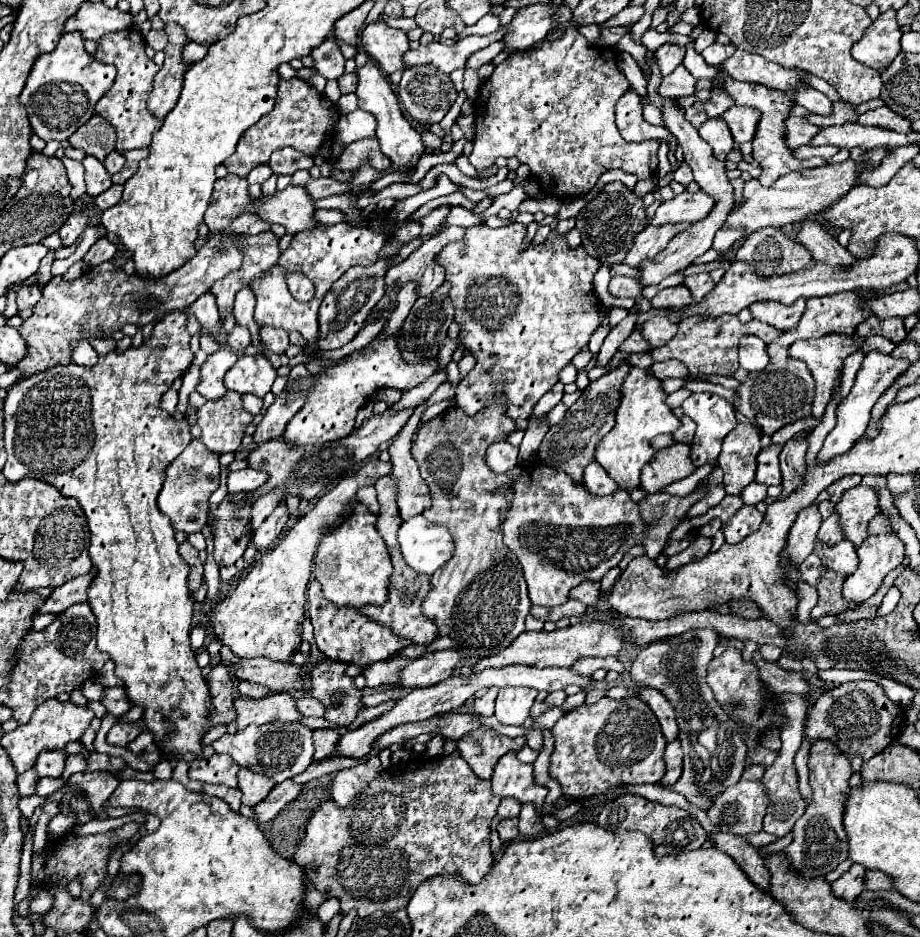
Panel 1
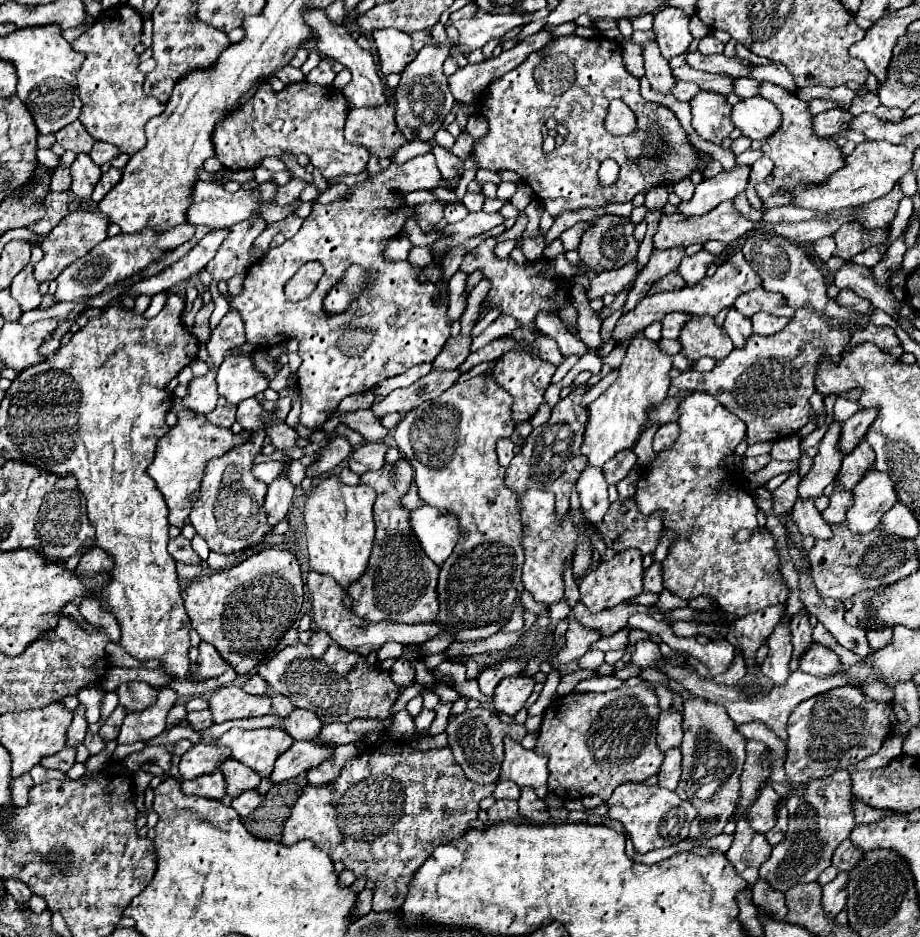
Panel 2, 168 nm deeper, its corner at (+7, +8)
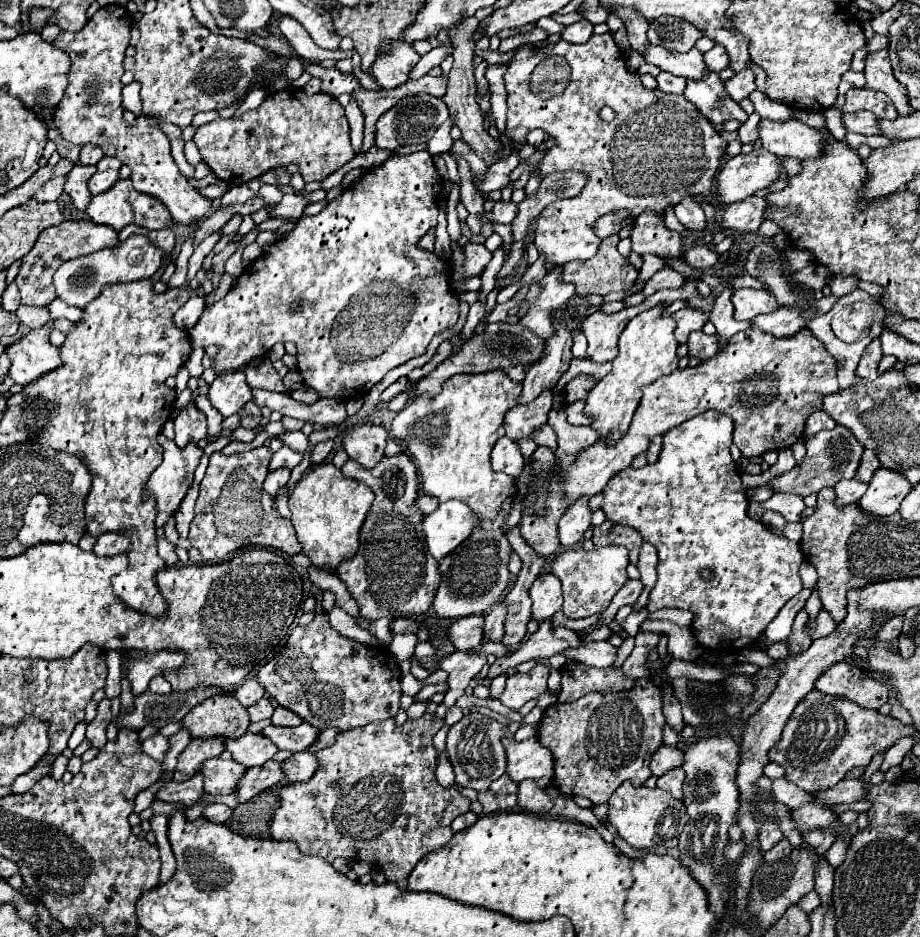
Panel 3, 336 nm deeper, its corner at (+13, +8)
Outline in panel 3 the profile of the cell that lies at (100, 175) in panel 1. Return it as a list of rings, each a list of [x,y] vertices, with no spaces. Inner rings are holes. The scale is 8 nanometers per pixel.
[[[76,164],[68,174],[66,174],[66,184],[64,184],[64,192],[72,198],[74,206],[78,210],[86,210],[90,200],[92,200],[92,194],[88,190],[88,180],[90,176],[96,172],[96,166],[82,166],[82,164]]]

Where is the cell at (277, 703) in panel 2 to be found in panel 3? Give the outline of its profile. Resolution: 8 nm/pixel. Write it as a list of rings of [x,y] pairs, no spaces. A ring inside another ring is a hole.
[[[262,696],[256,704],[252,704],[252,706],[248,708],[248,714],[250,714],[250,720],[252,720],[252,722],[270,718],[272,712],[274,712],[274,706],[270,704],[270,698],[268,698],[268,696]]]

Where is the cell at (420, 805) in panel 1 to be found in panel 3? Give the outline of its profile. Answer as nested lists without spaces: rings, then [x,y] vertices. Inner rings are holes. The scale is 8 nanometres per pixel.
[[[424,714],[420,720],[408,720],[404,726],[398,726],[395,723],[394,718],[388,718],[380,722],[372,722],[370,726],[364,726],[364,728],[358,728],[358,730],[348,730],[344,732],[336,744],[324,748],[318,752],[318,760],[320,760],[320,766],[314,774],[314,778],[310,778],[310,782],[304,782],[304,784],[292,784],[292,782],[286,782],[282,784],[280,788],[280,808],[274,812],[274,818],[270,822],[270,838],[274,840],[294,840],[298,844],[298,848],[304,852],[304,854],[312,854],[312,856],[322,856],[324,860],[328,862],[334,862],[334,858],[344,858],[349,862],[364,861],[370,862],[374,868],[378,868],[388,882],[394,882],[398,884],[400,890],[406,890],[406,878],[408,874],[412,872],[412,868],[418,864],[418,860],[426,854],[426,852],[432,852],[432,850],[438,850],[440,846],[444,846],[450,838],[452,838],[452,820],[460,814],[466,814],[470,810],[470,798],[462,796],[460,792],[460,786],[454,784],[450,788],[444,788],[438,784],[436,780],[436,754],[432,752],[434,746],[432,746],[432,738],[434,734],[442,728],[442,720],[440,726],[438,724],[432,724],[432,714]]]

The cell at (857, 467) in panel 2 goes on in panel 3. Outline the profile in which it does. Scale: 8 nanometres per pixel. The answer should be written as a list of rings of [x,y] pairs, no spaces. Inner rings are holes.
[[[864,450],[862,460],[860,460],[860,466],[858,466],[854,478],[860,480],[860,482],[868,482],[868,480],[872,478],[872,474],[874,474],[874,470],[876,470],[878,466],[880,466],[880,462],[878,462],[876,454],[874,454],[872,450]]]

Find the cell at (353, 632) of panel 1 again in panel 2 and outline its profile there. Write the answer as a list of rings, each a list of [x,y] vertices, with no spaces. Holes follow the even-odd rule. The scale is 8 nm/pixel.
[[[310,572],[308,574],[308,588],[312,592],[312,606],[314,606],[314,622],[318,630],[324,630],[332,636],[332,640],[336,640],[344,650],[352,650],[358,654],[368,656],[370,652],[378,650],[386,640],[394,638],[400,644],[422,644],[426,640],[436,638],[438,634],[444,634],[446,628],[440,626],[438,622],[422,622],[422,624],[402,624],[402,622],[370,622],[366,624],[360,616],[356,616],[354,612],[346,610],[342,604],[342,596],[344,596],[344,588],[334,580],[328,578],[326,574],[320,572]]]

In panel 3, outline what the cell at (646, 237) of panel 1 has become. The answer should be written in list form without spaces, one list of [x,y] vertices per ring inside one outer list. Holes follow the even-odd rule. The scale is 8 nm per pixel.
[[[750,196],[746,200],[734,202],[722,210],[720,228],[730,234],[756,232],[760,222],[766,220],[764,208],[766,208],[766,202],[764,198],[758,198],[758,196]]]

